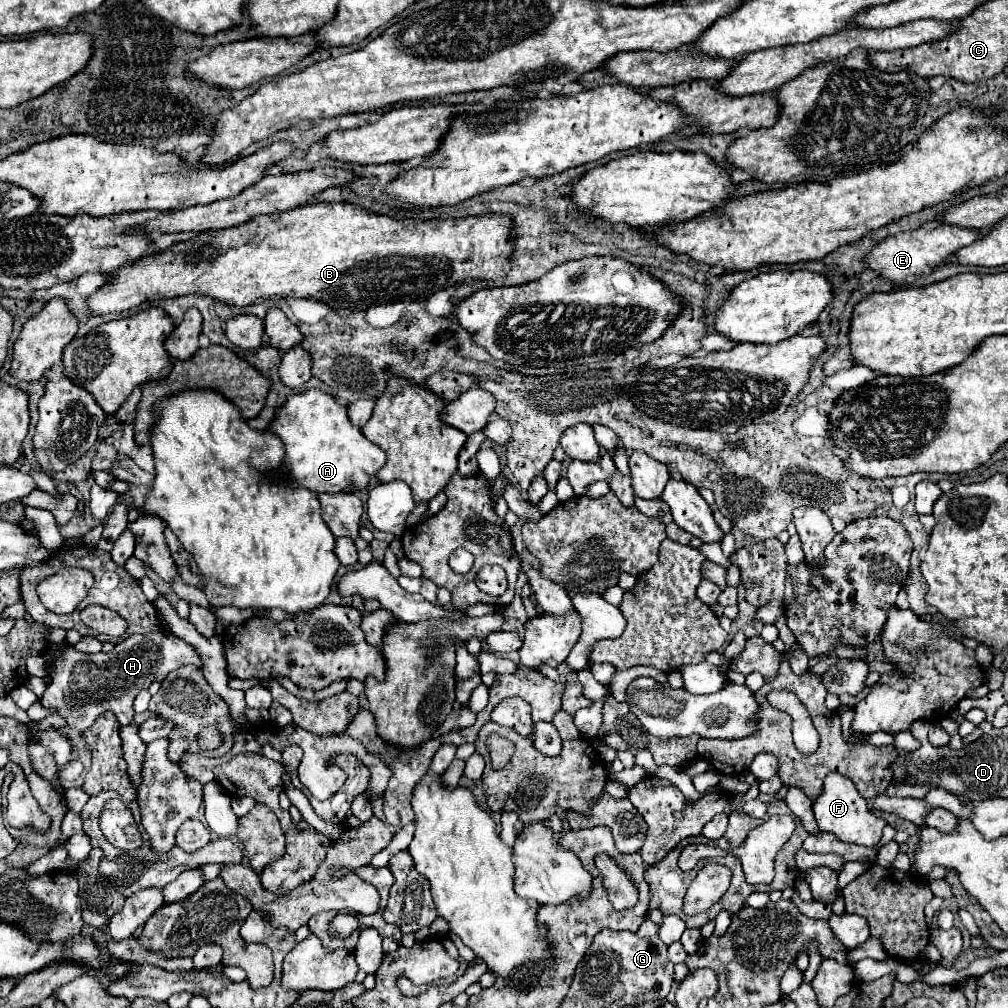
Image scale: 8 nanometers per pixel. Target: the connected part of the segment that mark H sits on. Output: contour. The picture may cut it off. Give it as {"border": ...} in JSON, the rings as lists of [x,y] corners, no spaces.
{"border":[[[166,629],[148,635],[130,635],[114,645],[110,653],[80,653],[72,645],[60,651],[60,657],[50,665],[50,683],[40,699],[44,707],[58,709],[68,725],[76,731],[86,731],[100,713],[112,711],[120,725],[130,725],[134,717],[132,701],[138,691],[148,689],[154,681],[164,677],[182,665],[202,665],[198,653],[184,641],[176,639]]]}

